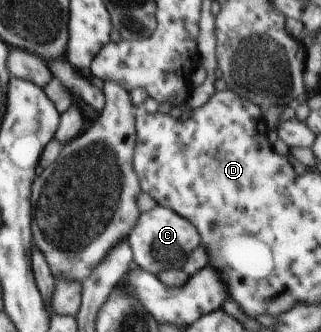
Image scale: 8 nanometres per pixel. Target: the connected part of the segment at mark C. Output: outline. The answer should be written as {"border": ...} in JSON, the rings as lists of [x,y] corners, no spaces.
{"border":[[[164,206],[141,212],[128,235],[127,243],[132,251],[133,263],[147,273],[156,275],[170,269],[182,270],[192,251],[201,245],[198,229]]]}

